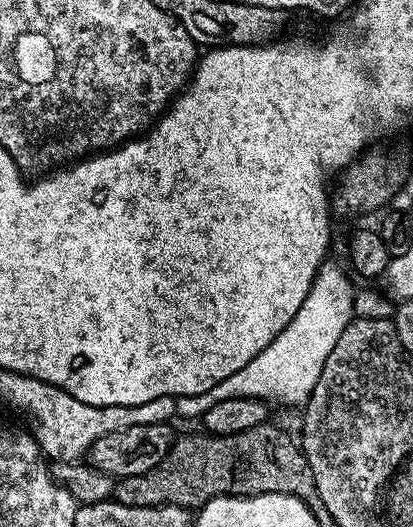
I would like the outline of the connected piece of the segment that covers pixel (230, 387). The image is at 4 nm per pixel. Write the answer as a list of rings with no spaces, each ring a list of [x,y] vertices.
[[[332,262],[322,264],[307,298],[303,300],[303,306],[299,306],[299,314],[295,314],[295,318],[287,322],[280,337],[274,340],[273,347],[266,349],[262,355],[251,358],[251,362],[247,362],[243,370],[231,374],[231,378],[207,390],[207,394],[180,397],[177,400],[177,416],[200,418],[205,409],[215,402],[236,396],[249,396],[252,400],[272,402],[274,405],[285,404],[288,400],[304,401],[315,382],[319,382],[319,374],[323,374],[323,362],[327,362],[327,354],[335,350],[335,342],[339,342],[339,334],[343,334],[350,320],[354,317],[387,320],[395,311],[394,301],[384,291],[381,293],[373,288],[361,288],[353,296],[350,273],[346,272]]]

